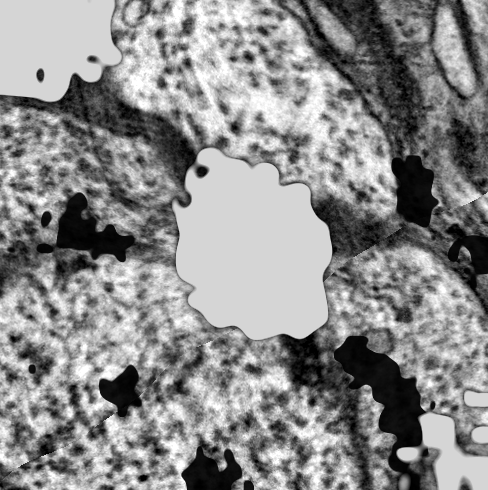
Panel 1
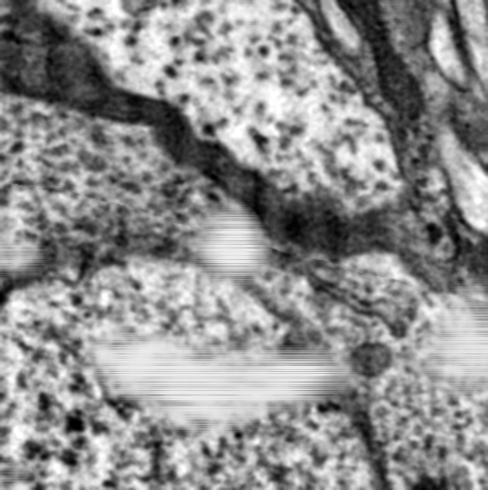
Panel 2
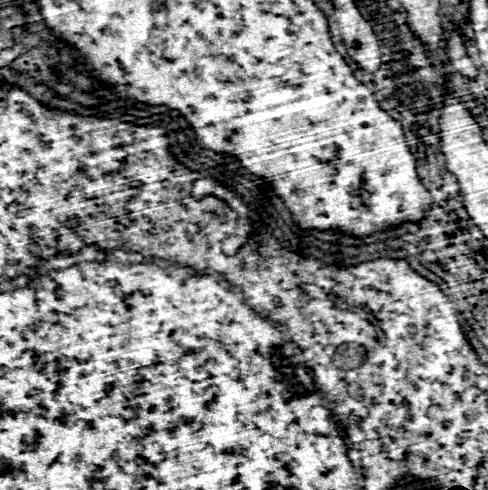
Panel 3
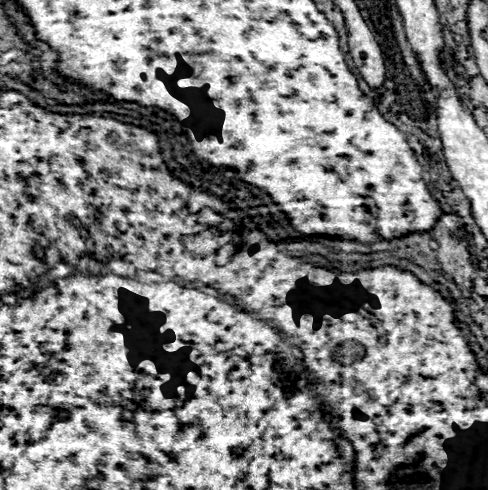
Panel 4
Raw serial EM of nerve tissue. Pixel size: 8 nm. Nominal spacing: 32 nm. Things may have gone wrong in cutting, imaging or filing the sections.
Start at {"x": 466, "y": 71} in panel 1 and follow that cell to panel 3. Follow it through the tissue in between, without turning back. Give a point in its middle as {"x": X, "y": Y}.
{"x": 458, "y": 57}

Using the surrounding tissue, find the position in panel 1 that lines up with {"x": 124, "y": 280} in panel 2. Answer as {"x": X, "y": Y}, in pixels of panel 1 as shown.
{"x": 96, "y": 283}

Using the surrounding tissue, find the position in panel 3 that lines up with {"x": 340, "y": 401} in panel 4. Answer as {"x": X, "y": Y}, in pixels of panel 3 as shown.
{"x": 342, "y": 406}

